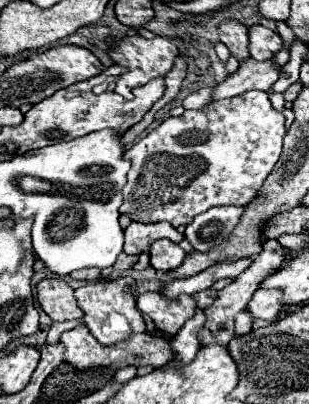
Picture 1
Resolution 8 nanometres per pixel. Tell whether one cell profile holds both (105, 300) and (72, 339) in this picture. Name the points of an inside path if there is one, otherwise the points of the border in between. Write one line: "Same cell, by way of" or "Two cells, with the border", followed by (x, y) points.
Two cells, with the border (85, 325), (87, 325), (91, 334), (96, 338), (96, 341), (104, 345), (118, 344), (130, 338), (133, 334), (140, 334), (146, 331)

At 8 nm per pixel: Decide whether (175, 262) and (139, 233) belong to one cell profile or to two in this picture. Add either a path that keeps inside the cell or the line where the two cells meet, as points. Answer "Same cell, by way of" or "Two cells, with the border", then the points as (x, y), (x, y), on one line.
Two cells, with the border (150, 254), (151, 246), (154, 245), (156, 241), (162, 239), (169, 239), (171, 240), (171, 242), (176, 242), (177, 244), (179, 244)

